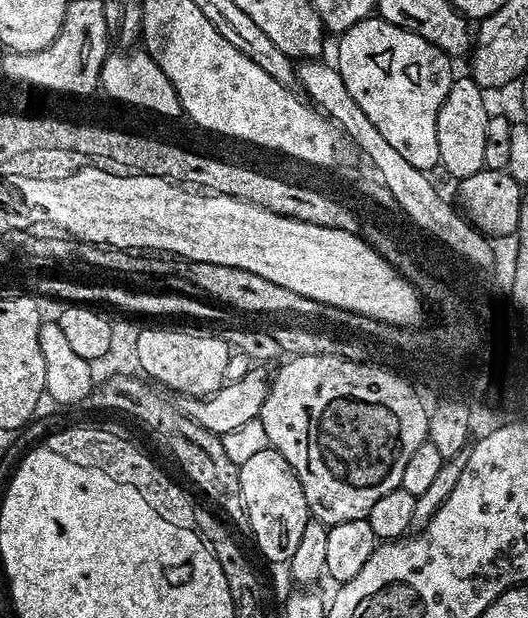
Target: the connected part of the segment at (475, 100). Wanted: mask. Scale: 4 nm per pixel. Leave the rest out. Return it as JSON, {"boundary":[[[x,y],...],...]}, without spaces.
{"boundary":[[[458,75],[454,79],[447,98],[443,98],[443,106],[439,106],[437,123],[440,167],[446,168],[457,182],[485,167],[483,142],[487,139],[487,122],[490,117],[486,107],[483,106],[482,88],[473,80],[472,75],[464,75]]]}

